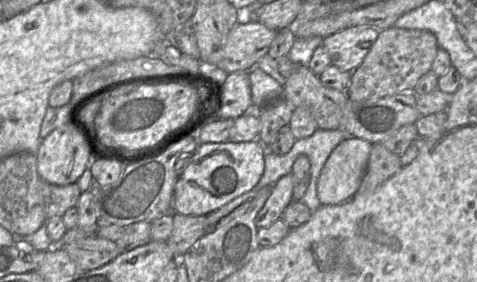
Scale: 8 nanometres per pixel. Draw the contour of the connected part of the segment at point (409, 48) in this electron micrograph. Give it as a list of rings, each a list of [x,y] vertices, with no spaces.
[[[391,27],[379,32],[363,62],[353,72],[346,89],[352,102],[364,102],[400,93],[412,93],[420,78],[431,71],[438,51],[436,36],[427,30]]]

